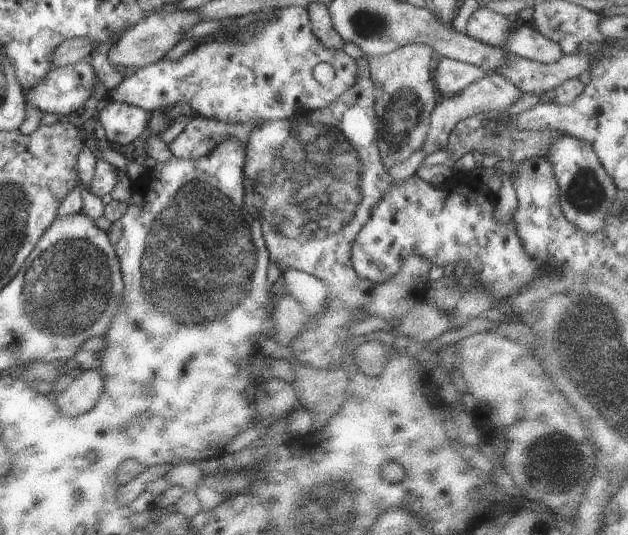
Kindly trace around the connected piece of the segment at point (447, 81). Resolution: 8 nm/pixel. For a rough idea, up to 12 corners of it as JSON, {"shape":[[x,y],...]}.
{"shape":[[442,58],[432,78],[447,97],[485,76],[478,66]]}

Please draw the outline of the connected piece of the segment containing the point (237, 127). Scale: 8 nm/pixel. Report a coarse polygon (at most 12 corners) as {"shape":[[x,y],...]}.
{"shape":[[196,115],[167,145],[173,157],[208,156],[224,138],[248,148],[264,121],[222,122]]}

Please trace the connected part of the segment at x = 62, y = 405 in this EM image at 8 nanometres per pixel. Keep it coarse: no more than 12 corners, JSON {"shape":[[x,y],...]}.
{"shape":[[82,371],[54,402],[64,416],[88,412],[102,396],[104,376]]}

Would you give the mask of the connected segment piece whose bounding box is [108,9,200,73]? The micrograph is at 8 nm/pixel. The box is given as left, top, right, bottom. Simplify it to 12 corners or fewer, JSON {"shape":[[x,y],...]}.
{"shape":[[157,11],[126,31],[108,61],[133,73],[160,61],[200,23]]}

